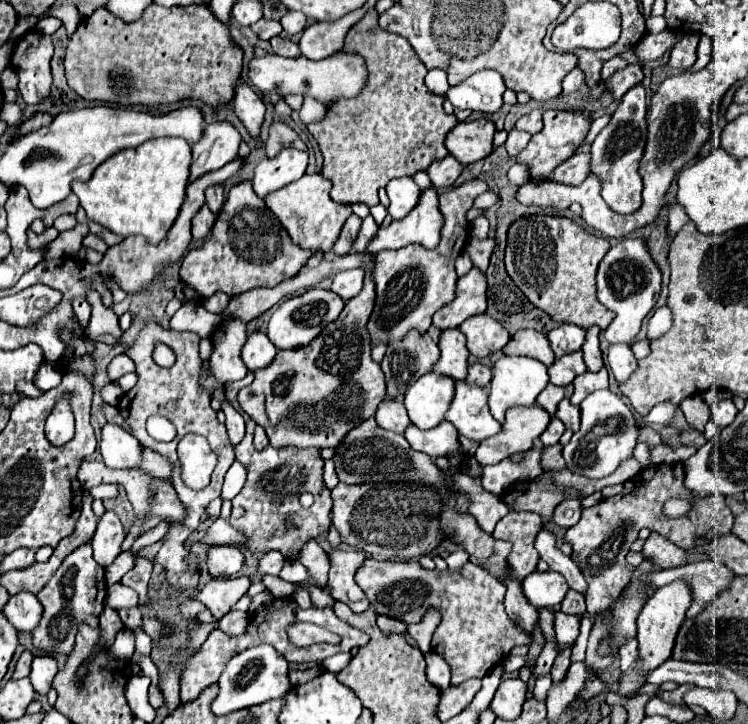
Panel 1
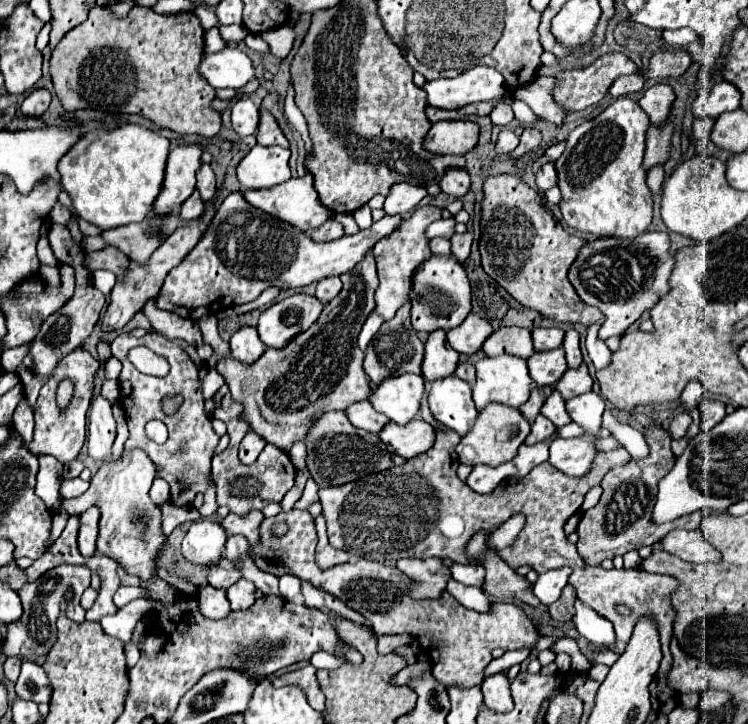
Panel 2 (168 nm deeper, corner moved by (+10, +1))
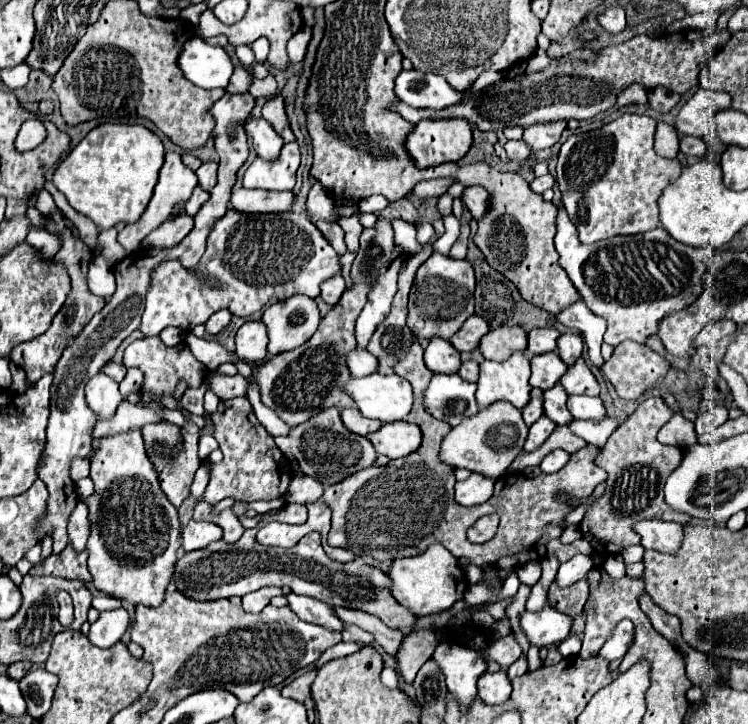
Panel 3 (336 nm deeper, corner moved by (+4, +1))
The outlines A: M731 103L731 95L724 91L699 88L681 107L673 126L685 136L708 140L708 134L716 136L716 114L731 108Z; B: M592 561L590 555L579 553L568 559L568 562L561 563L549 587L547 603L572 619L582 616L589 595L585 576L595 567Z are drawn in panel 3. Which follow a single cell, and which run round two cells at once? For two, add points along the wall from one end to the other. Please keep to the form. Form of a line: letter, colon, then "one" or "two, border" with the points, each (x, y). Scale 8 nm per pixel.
A: one
B: two, border (584, 579), (579, 579), (565, 587), (558, 587), (553, 583)

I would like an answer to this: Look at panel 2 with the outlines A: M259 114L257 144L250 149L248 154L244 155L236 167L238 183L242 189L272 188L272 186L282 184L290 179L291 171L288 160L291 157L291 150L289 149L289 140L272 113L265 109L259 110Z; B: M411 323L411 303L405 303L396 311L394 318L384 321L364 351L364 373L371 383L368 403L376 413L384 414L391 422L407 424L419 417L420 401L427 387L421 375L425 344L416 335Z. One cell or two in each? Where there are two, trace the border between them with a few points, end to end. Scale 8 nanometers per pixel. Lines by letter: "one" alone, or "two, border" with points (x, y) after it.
A: two, border (257, 144), (259, 143), (264, 146), (276, 144), (288, 148)
B: two, border (420, 375), (406, 372), (385, 377), (376, 383)

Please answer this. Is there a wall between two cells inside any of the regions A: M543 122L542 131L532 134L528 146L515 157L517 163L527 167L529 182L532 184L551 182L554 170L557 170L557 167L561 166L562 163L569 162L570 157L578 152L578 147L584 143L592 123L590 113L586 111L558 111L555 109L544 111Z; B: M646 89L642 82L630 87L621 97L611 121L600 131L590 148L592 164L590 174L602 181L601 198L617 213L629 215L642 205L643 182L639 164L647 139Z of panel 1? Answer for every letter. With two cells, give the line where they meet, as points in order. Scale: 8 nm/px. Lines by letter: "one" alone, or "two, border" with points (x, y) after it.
A: one
B: one

